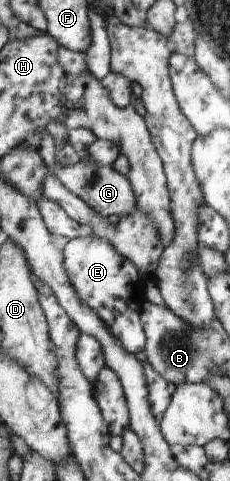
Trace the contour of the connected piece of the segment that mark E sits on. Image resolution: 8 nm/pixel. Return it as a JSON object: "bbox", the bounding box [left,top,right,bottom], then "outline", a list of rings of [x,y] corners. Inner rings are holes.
{"bbox":[62,235,172,423],"outline":[[[95,235],[71,238],[62,252],[63,267],[78,298],[101,318],[101,321],[108,326],[108,330],[120,341],[123,349],[135,355],[141,362],[146,377],[151,413],[155,416],[155,421],[160,423],[172,395],[169,394],[170,385],[166,379],[163,379],[146,361],[147,356],[144,352],[146,337],[140,318],[141,308],[146,300],[143,291],[144,279],[139,277],[139,271],[131,261],[115,251],[107,240]]]}

